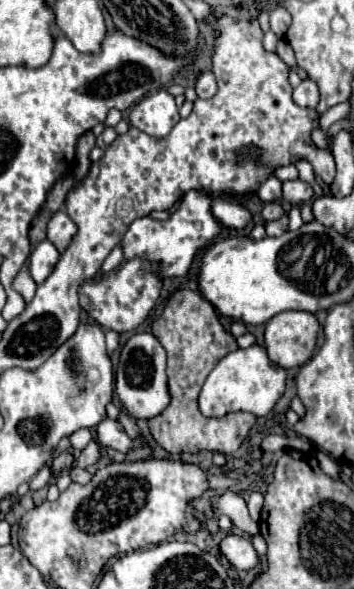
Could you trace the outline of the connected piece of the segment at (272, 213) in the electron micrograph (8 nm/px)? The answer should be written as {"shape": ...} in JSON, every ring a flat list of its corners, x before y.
{"shape":[[265,203,265,207,263,207,263,219,265,221,275,221,275,219,279,219,283,215,285,215,285,211,283,211,283,207,279,203]]}

